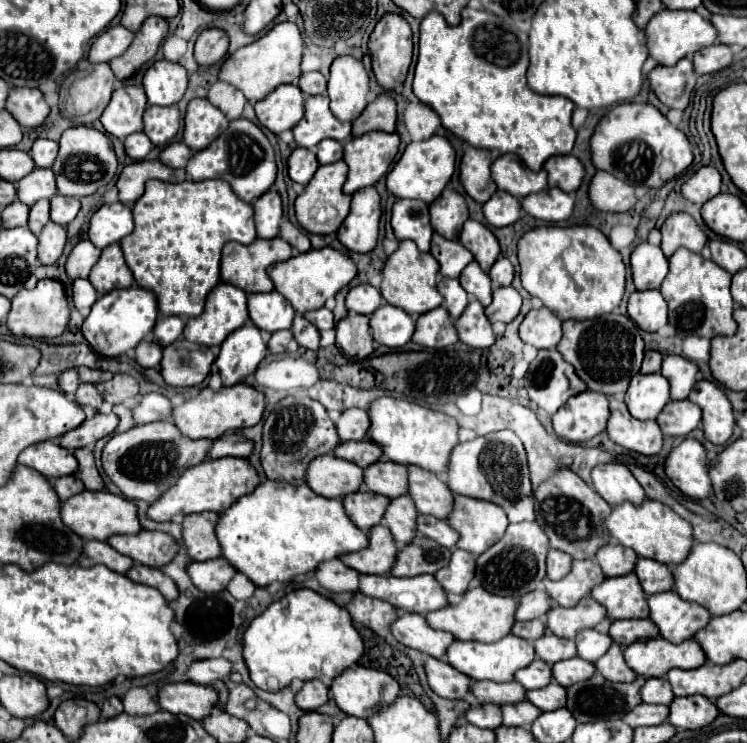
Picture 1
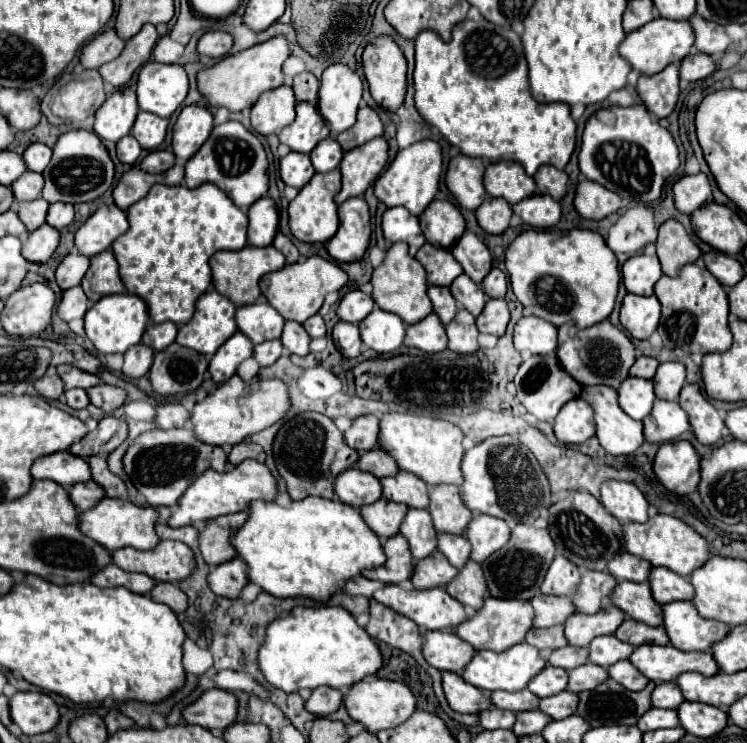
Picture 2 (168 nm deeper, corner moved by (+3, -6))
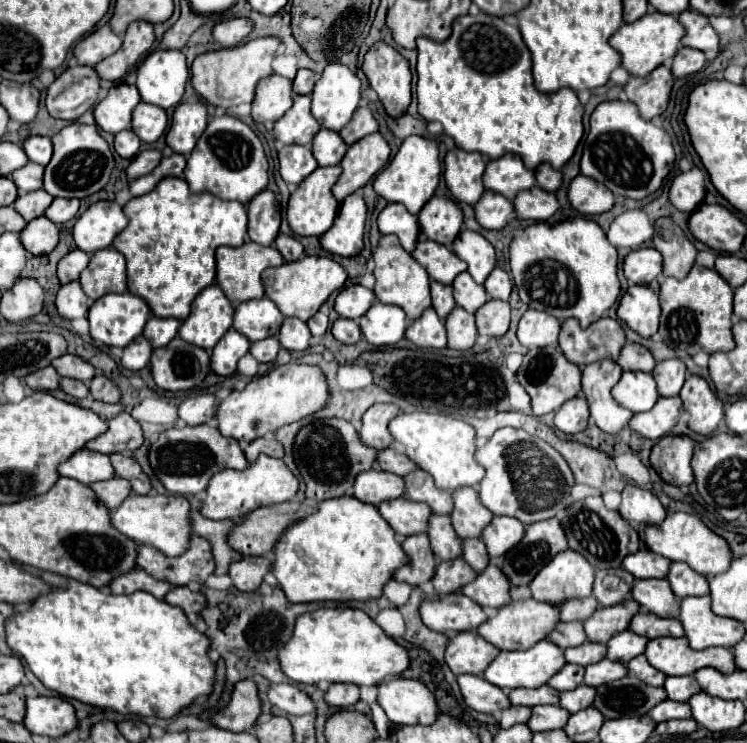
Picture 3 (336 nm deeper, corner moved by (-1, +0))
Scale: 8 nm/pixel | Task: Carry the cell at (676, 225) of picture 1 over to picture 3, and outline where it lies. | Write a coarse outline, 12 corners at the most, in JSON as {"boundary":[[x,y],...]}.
{"boundary":[[659,218],[653,246],[663,276],[685,278],[695,246],[671,218]]}

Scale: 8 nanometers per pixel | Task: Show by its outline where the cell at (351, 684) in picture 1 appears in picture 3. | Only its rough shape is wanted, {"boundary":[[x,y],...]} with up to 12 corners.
{"boundary":[[391,678],[377,702],[393,724],[431,726],[439,708],[419,680]]}

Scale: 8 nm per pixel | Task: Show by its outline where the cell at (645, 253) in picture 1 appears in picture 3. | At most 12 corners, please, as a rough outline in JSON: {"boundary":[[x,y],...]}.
{"boundary":[[655,248],[625,256],[623,272],[631,284],[653,282],[663,268]]}

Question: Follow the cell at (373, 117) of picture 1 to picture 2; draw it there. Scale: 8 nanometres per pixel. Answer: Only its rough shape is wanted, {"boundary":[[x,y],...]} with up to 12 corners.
{"boundary":[[373,108],[357,112],[353,128],[341,132],[337,142],[351,150],[383,136],[383,122]]}

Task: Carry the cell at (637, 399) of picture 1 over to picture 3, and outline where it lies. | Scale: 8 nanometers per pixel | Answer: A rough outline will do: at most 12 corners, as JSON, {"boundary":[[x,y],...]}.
{"boundary":[[623,372],[611,390],[633,414],[657,402],[651,374]]}

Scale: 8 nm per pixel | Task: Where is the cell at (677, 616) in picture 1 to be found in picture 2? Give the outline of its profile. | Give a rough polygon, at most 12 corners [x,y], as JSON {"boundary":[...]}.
{"boundary":[[691,602],[661,606],[671,646],[709,650],[729,626]]}

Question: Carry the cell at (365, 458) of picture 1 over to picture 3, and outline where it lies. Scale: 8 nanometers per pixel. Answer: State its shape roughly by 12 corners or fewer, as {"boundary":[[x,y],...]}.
{"boundary":[[393,448],[381,450],[381,470],[405,476],[417,470],[409,456]]}

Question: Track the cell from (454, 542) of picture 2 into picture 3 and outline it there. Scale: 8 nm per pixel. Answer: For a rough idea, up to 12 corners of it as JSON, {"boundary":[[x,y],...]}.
{"boundary":[[481,538],[463,540],[463,560],[479,574],[489,564]]}

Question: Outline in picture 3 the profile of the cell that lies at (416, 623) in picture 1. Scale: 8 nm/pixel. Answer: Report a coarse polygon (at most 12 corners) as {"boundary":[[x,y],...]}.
{"boundary":[[477,632],[449,638],[445,662],[455,676],[483,676],[499,648]]}

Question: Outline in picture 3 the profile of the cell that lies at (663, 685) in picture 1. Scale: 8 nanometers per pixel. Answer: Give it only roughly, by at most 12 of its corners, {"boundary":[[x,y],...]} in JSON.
{"boundary":[[669,676],[663,688],[677,702],[701,690],[695,676]]}

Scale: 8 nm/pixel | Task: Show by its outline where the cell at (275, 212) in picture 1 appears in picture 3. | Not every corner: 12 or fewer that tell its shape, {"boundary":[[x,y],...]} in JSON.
{"boundary":[[263,190],[247,204],[249,238],[273,246],[281,224],[279,202]]}

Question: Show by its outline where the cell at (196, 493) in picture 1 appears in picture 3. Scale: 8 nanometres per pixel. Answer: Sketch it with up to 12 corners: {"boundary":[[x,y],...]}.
{"boundary":[[261,454],[247,470],[225,468],[205,490],[201,514],[237,520],[287,502],[299,480]]}

